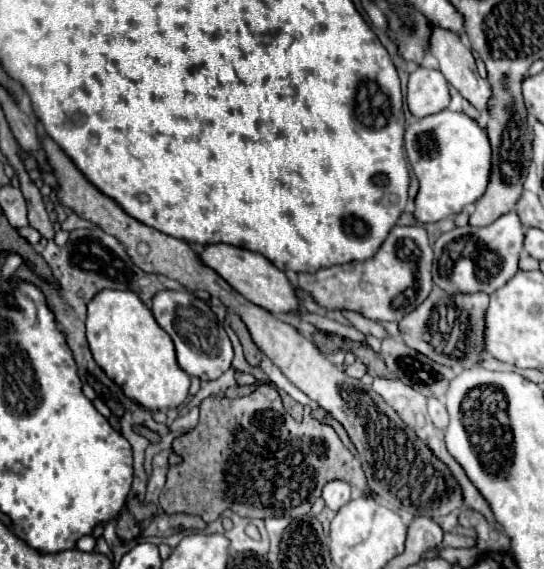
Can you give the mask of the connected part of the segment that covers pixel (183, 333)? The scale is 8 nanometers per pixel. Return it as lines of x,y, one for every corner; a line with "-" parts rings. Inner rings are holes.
161,291
153,297
151,311
161,329
171,335
177,351
177,363
187,375
199,377
201,381
213,381
231,367
231,341
207,303
195,305
195,297
187,291

